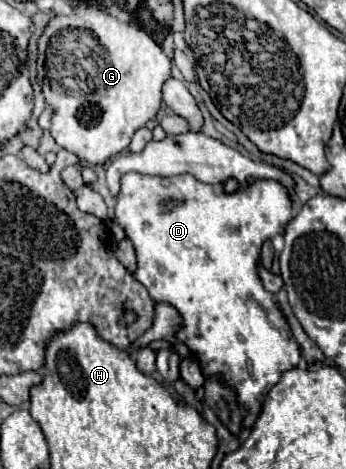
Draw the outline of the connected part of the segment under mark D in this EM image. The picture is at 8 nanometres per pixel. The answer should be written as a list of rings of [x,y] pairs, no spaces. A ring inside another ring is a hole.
[[[126,173],[122,177],[122,189],[118,193],[118,201],[116,201],[116,221],[122,225],[122,229],[126,231],[128,239],[132,241],[134,245],[134,251],[136,251],[136,271],[132,273],[136,281],[140,281],[146,289],[148,289],[148,295],[154,303],[168,303],[172,305],[178,315],[182,317],[182,325],[176,333],[176,337],[188,345],[190,349],[190,359],[198,359],[200,363],[200,369],[204,373],[204,377],[216,377],[218,381],[222,381],[224,385],[232,387],[234,393],[236,393],[236,399],[238,403],[254,413],[254,415],[260,415],[260,409],[262,409],[262,401],[264,401],[264,395],[266,391],[276,385],[278,381],[278,375],[282,375],[284,371],[290,371],[294,369],[294,357],[300,357],[300,345],[298,341],[294,339],[292,331],[290,331],[290,325],[286,321],[286,317],[282,315],[278,303],[274,301],[274,295],[268,293],[264,287],[262,287],[262,281],[258,277],[258,265],[260,265],[260,251],[262,251],[262,243],[266,239],[272,239],[276,237],[278,233],[284,233],[286,225],[292,221],[292,199],[290,199],[290,193],[288,189],[274,181],[274,179],[248,179],[244,181],[234,193],[226,193],[224,191],[224,185],[218,183],[218,185],[208,185],[208,183],[202,183],[198,181],[196,177],[192,175],[176,175],[176,177],[152,177],[152,175],[142,175],[142,173]]]

